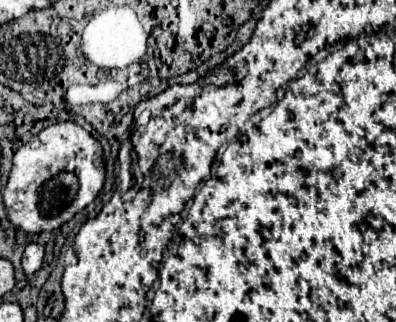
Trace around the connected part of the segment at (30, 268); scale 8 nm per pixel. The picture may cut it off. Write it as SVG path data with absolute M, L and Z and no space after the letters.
M28 244L22 256L22 268L26 272L26 276L36 274L42 268L42 260L44 260L44 246L42 244Z

